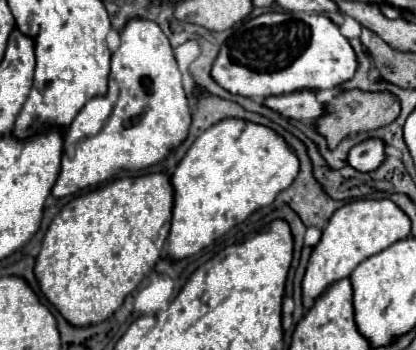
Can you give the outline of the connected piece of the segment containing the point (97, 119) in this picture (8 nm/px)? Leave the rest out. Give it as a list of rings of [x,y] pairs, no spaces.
[[[139,17],[129,19],[121,29],[121,45],[111,55],[107,93],[89,99],[65,131],[61,173],[51,193],[55,197],[73,195],[79,189],[109,181],[121,169],[143,169],[165,159],[175,147],[183,143],[189,133],[189,123],[189,99],[181,83],[181,71],[177,67],[177,61],[173,59],[173,47],[169,39],[157,23]]]

